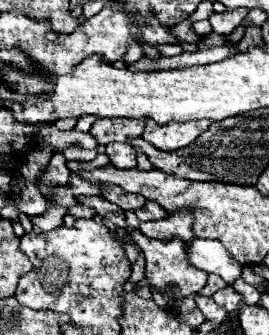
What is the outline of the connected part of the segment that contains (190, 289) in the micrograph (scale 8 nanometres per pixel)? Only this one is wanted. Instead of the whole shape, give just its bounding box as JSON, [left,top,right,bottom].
[132,229,208,301]

